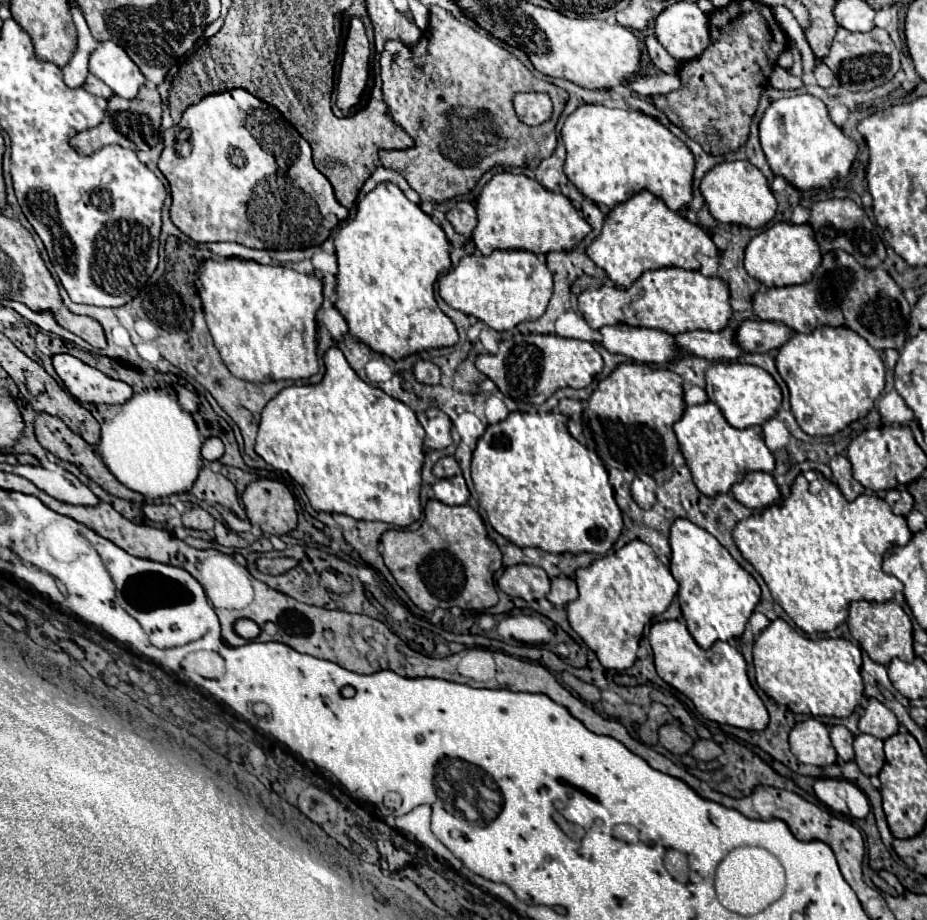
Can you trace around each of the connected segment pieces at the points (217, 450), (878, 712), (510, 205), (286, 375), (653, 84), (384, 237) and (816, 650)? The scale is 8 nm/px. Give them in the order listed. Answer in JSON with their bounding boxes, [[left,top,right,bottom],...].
[[202,438,224,462],[858,698,900,740],[472,174,592,256],[198,260,322,382],[628,74,682,96],[334,182,458,360],[754,618,862,718]]

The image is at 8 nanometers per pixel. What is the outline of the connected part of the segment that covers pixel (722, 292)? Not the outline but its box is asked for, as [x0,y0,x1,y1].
[578,268,732,334]

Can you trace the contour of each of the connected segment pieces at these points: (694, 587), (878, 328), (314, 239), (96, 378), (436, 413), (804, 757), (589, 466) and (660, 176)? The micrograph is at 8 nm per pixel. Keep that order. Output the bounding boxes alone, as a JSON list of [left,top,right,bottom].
[[670,518,760,650],[752,252,910,350],[158,88,348,250],[52,354,132,404],[418,408,452,450],[790,718,838,768],[472,412,622,554],[562,104,694,212]]

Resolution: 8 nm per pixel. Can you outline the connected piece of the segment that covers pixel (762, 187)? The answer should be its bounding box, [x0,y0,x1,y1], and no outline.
[700,160,776,228]

